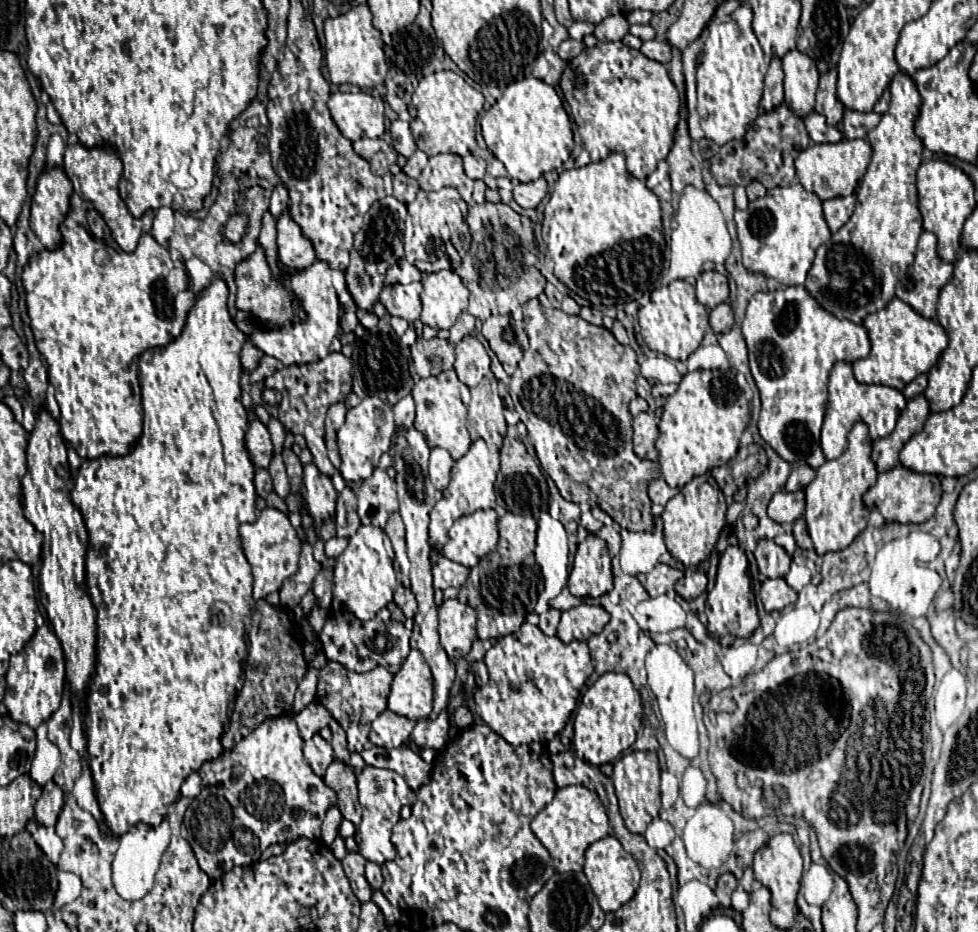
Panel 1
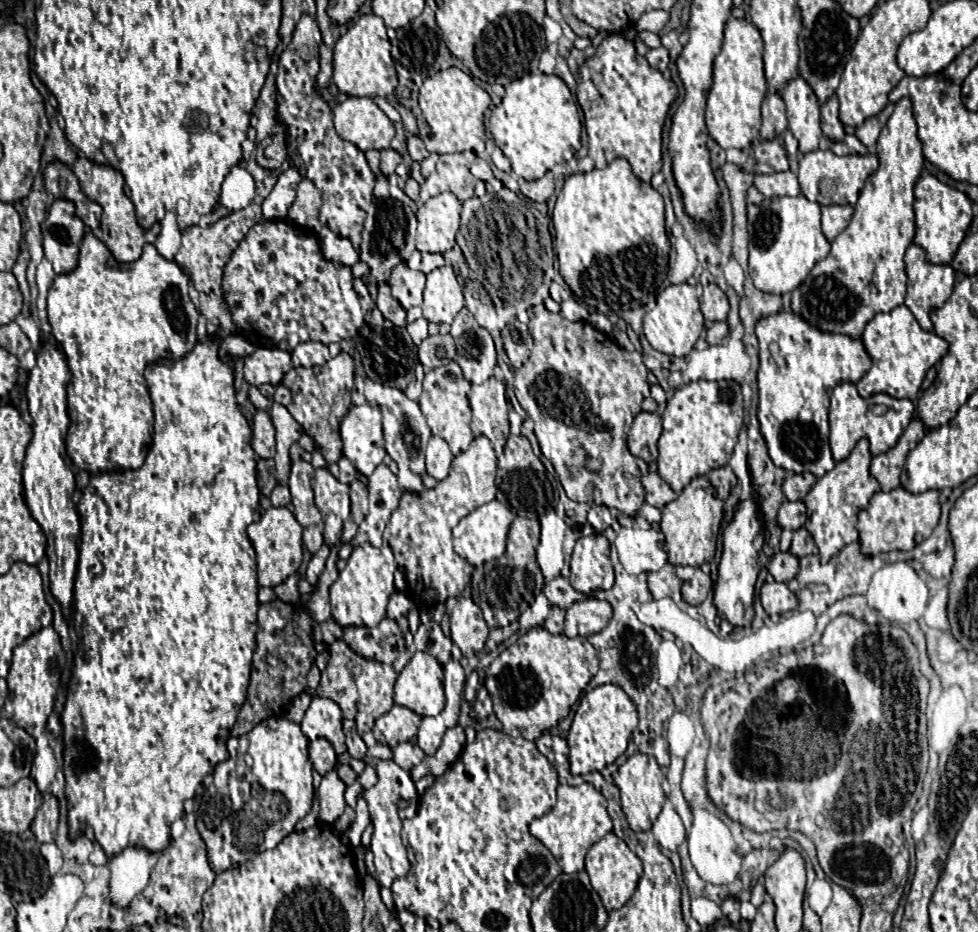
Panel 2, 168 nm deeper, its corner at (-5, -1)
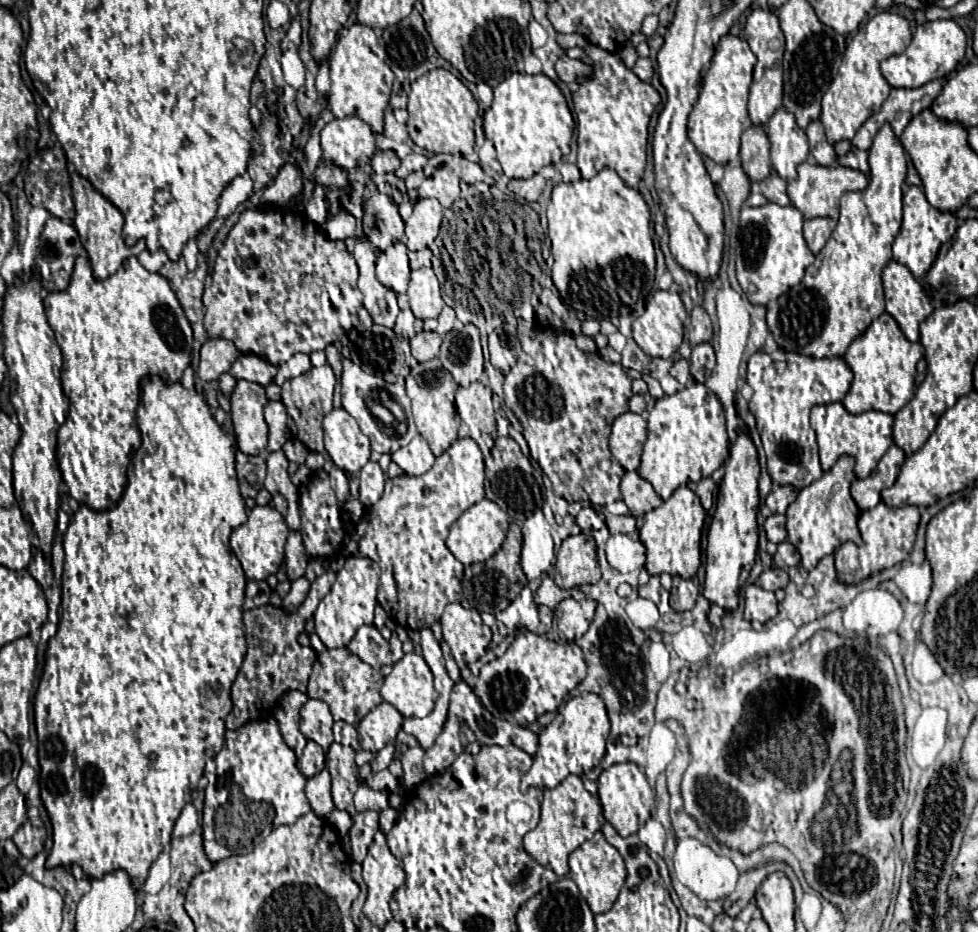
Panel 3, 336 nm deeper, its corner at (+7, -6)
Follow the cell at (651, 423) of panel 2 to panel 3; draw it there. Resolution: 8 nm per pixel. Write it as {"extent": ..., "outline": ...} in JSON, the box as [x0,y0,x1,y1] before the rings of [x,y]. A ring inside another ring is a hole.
{"extent":[608,412,648,470],"outline":[[[624,412],[612,424],[612,434],[608,438],[612,456],[622,464],[624,470],[636,470],[640,466],[642,446],[646,442],[648,428],[642,414]]]}

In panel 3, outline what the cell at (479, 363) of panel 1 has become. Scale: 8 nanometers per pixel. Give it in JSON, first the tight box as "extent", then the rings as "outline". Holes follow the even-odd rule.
{"extent":[438,324,484,386],"outline":[[[464,324],[462,328],[450,330],[444,336],[438,358],[460,386],[470,386],[480,380],[484,372],[484,358],[478,328],[474,324]]]}

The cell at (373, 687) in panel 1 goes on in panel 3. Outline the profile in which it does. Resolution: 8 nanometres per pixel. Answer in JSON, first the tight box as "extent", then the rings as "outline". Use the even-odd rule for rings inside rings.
{"extent":[308,648,384,726],"outline":[[[332,648],[324,650],[314,662],[314,670],[308,682],[308,698],[324,700],[330,706],[334,720],[344,720],[356,726],[372,708],[376,708],[382,702],[380,696],[382,682],[384,676],[366,662],[362,662],[348,648]]]}

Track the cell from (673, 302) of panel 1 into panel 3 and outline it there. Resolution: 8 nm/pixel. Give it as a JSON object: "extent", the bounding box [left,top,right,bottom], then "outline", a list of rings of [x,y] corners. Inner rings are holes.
{"extent":[632,290,684,358],"outline":[[[658,290],[646,302],[646,312],[634,322],[632,334],[636,344],[648,354],[670,358],[684,336],[684,326],[678,318],[680,296],[676,292]]]}

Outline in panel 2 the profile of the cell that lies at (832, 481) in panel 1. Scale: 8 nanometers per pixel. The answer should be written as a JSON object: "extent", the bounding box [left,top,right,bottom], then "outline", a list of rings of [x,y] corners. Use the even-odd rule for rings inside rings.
{"extent":[804,439,880,563],"outline":[[[860,439],[856,447],[852,449],[852,453],[844,461],[838,461],[836,467],[828,471],[822,479],[818,479],[816,485],[810,489],[810,493],[804,497],[804,503],[808,509],[808,519],[804,527],[812,533],[818,545],[822,563],[858,539],[858,529],[856,529],[858,511],[864,505],[868,505],[868,499],[872,497],[872,493],[880,491],[880,483],[870,473],[870,459],[872,459],[872,453],[870,453],[868,441]]]}

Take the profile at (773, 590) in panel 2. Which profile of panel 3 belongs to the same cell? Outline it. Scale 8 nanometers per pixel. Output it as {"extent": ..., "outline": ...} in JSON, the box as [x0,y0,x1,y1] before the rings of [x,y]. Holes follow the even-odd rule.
{"extent":[744,584,778,622],"outline":[[[752,584],[744,592],[744,618],[748,620],[758,620],[758,622],[768,622],[778,614],[778,602],[774,592],[762,590],[760,586]]]}

